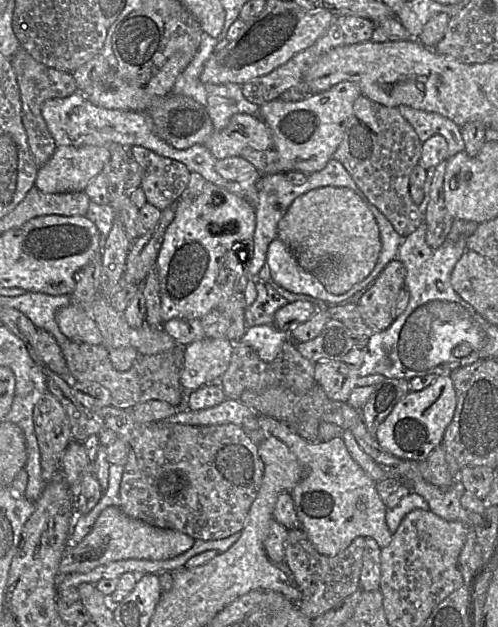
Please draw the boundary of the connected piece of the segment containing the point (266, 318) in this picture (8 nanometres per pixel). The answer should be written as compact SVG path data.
M259 276L253 278L257 297L247 307L245 320L248 326L274 324L276 312L289 303L281 296L268 282L263 281Z

